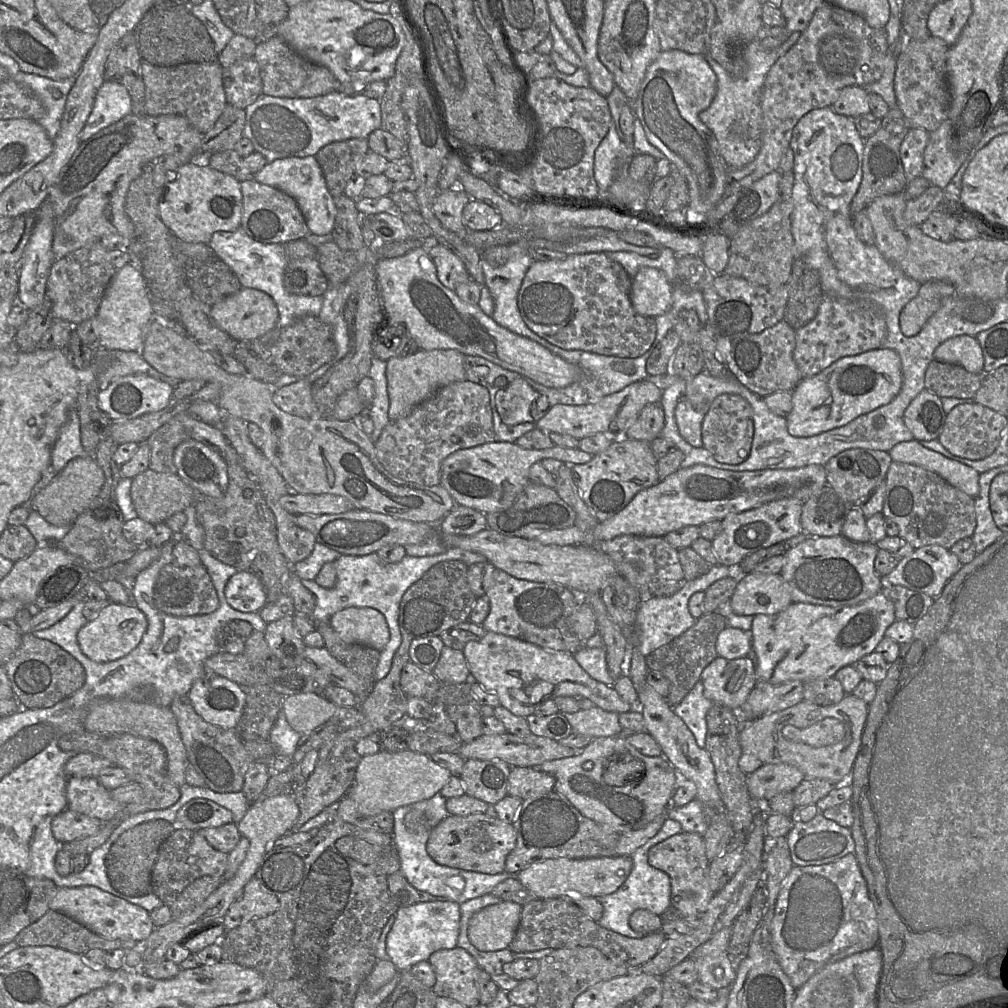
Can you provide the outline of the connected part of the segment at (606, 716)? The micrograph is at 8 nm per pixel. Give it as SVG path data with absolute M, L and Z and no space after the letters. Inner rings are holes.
M596 705L563 714L574 732L585 734L591 738L614 736L622 732L619 713L604 710Z

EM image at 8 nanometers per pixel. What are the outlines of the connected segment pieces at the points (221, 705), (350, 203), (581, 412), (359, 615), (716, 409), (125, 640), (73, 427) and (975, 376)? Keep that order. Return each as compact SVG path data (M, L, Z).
M216 674L197 679L188 697L206 722L223 729L236 729L243 714L246 693L239 684Z
M344 194L333 197L333 201L336 207L336 217L331 240L342 250L354 251L364 247L362 231L357 221L359 211L356 201Z
M648 379L630 383L618 392L609 394L597 401L583 405L553 405L536 423L536 428L544 432L557 432L577 439L597 433L624 434L637 420L641 410L650 403L660 403L663 390Z
M348 607L330 619L336 634L346 643L362 644L382 651L390 639L384 615L372 607Z
M721 394L717 396L702 422L702 443L715 460L725 464L740 464L745 461L751 451L754 424L750 404L741 396Z
M109 603L99 611L94 619L89 620L79 630L77 640L81 651L89 659L106 663L118 660L134 650L140 644L147 626L146 615L134 604Z
M72 408L54 444L51 465L55 472L59 473L70 460L85 456L87 455L81 443L78 411Z
M934 358L927 367L925 373L925 388L939 397L974 398L981 387L984 373L975 373L965 367L951 362L945 362Z

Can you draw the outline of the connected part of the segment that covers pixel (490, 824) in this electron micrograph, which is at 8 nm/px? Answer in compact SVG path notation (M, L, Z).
M486 813L467 816L448 815L430 831L426 850L438 864L466 871L498 874L505 871L505 861L516 845L516 830L512 823Z

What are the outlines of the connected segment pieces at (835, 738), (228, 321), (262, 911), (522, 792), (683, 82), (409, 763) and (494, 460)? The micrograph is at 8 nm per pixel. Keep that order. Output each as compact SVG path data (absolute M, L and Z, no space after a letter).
M825 717L805 728L787 725L783 728L783 735L795 742L803 742L812 746L828 746L842 741L845 726L842 721L834 717Z
M242 287L236 293L211 306L215 323L236 341L258 340L279 326L279 313L273 298L262 290Z
M253 877L229 907L222 918L222 923L226 931L230 931L251 919L276 912L279 906L277 896L264 890L259 881Z
M513 766L508 778L508 795L525 799L554 790L555 778L536 767Z
M682 50L661 51L648 66L633 102L633 113L641 122L650 144L656 147L674 165L688 189L688 222L700 222L721 199L727 182L727 167L721 157L712 131L700 120L699 114L707 109L717 92L717 76L702 54Z
M408 749L399 752L381 750L362 756L348 795L356 802L360 813L375 816L433 797L441 791L450 776L450 771L429 755Z
M495 441L472 448L460 449L441 463L440 485L454 499L456 505L467 506L484 514L509 507L530 482L530 467L544 458L554 458L569 465L585 464L594 455L578 447L554 445L546 449L524 449L515 442Z

